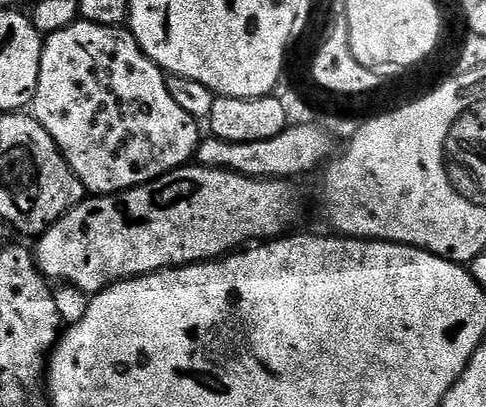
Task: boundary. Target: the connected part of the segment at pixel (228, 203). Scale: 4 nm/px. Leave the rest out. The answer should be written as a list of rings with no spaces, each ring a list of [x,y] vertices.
[[[188,163],[182,169],[175,169],[172,173],[157,178],[156,181],[126,189],[124,193],[104,193],[88,196],[80,205],[70,209],[57,224],[51,226],[46,233],[38,238],[39,246],[34,246],[33,249],[35,262],[38,263],[43,276],[52,282],[66,282],[68,285],[76,285],[82,293],[94,295],[103,289],[108,289],[110,285],[116,285],[118,281],[127,280],[129,277],[144,277],[147,273],[159,273],[163,269],[178,269],[184,265],[198,265],[205,261],[213,261],[246,246],[248,243],[255,243],[260,239],[275,239],[286,234],[290,230],[287,228],[299,217],[299,193],[291,185],[294,184],[287,179],[246,177],[245,175],[237,175],[228,169],[210,169],[198,163]]]

